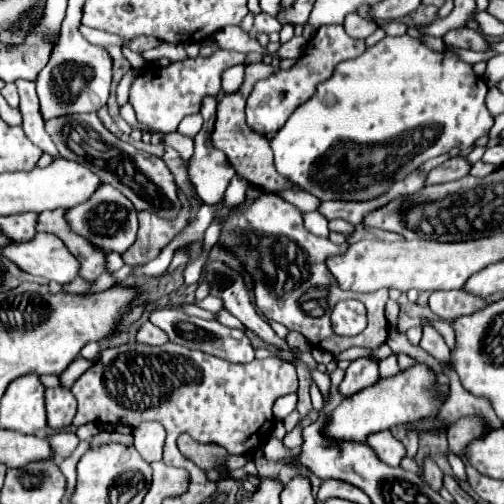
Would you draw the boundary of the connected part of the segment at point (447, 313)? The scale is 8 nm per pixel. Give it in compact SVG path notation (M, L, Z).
M436 291L430 295L430 309L436 317L452 324L452 319L478 311L480 307L484 307L484 303L496 299L500 299L500 295L492 295L488 299L476 299L474 295L468 295L464 291Z

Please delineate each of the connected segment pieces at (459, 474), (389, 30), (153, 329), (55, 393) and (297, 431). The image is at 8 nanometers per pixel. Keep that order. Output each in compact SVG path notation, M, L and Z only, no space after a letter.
M448 453L448 463L450 463L452 471L454 471L454 477L456 477L456 479L460 479L460 481L466 481L466 469L464 469L462 459L460 459L460 457L456 457L454 453Z
M388 21L388 23L380 23L380 27L386 31L386 35L402 35L408 31L408 27L402 21Z
M150 321L140 327L136 339L140 343L146 343L146 345L164 345L164 343L168 343L168 335L162 329L158 329L156 325L152 325Z
M46 389L46 421L50 429L64 429L76 415L76 399L70 389Z
M298 424L292 431L288 432L284 439L283 444L287 448L294 448L302 444L302 427Z

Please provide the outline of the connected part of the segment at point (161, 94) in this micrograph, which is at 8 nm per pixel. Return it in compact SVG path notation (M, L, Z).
M218 51L210 57L196 57L196 59L184 59L184 61L172 61L166 67L154 65L146 71L142 71L136 81L130 87L130 105L136 111L138 125L148 129L150 135L156 133L170 133L176 131L178 123L200 111L200 99L212 91L216 95L220 91L220 77L222 71L230 65L244 63L246 55L236 51Z

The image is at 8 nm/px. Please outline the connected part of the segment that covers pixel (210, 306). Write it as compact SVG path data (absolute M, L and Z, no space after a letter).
M208 295L208 297L206 297L206 299L202 299L202 301L196 301L196 305L200 305L202 309L208 309L208 311L212 311L212 313L218 313L218 311L222 311L222 309L224 309L222 299L212 297L212 295Z

